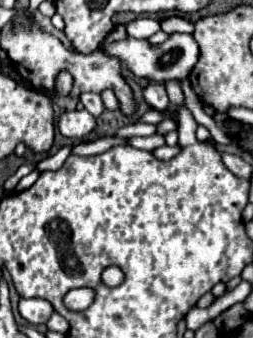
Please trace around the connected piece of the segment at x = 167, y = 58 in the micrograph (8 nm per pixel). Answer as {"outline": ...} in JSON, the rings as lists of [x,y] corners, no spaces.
{"outline":[[[175,32],[171,34],[163,44],[153,46],[147,40],[137,40],[137,38],[127,38],[121,42],[113,42],[113,44],[105,44],[103,50],[111,56],[117,56],[135,76],[141,78],[149,78],[155,82],[169,82],[169,80],[185,80],[191,72],[191,68],[195,66],[195,62],[199,60],[199,46],[195,42],[195,38],[191,34],[181,34]]]}

